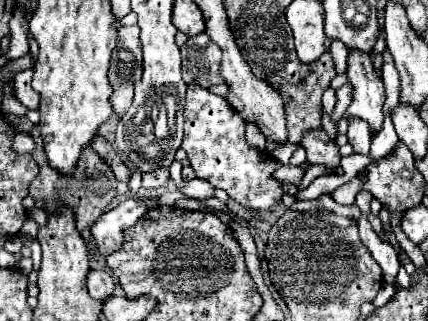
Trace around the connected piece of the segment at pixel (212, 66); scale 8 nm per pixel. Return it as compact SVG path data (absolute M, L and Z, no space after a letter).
M205 33L189 37L181 47L183 57L183 81L189 85L221 85L223 77L219 75L219 47L207 39Z

